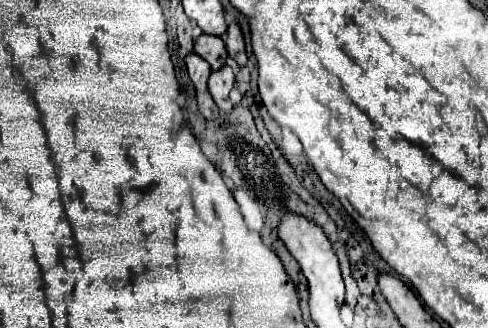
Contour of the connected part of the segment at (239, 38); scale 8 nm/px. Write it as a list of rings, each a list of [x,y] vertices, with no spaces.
[[[232,22],[228,26],[228,32],[226,32],[226,50],[238,62],[238,66],[246,66],[246,62],[248,62],[246,44],[244,44],[244,36],[242,36],[242,30],[240,30],[238,22]]]

